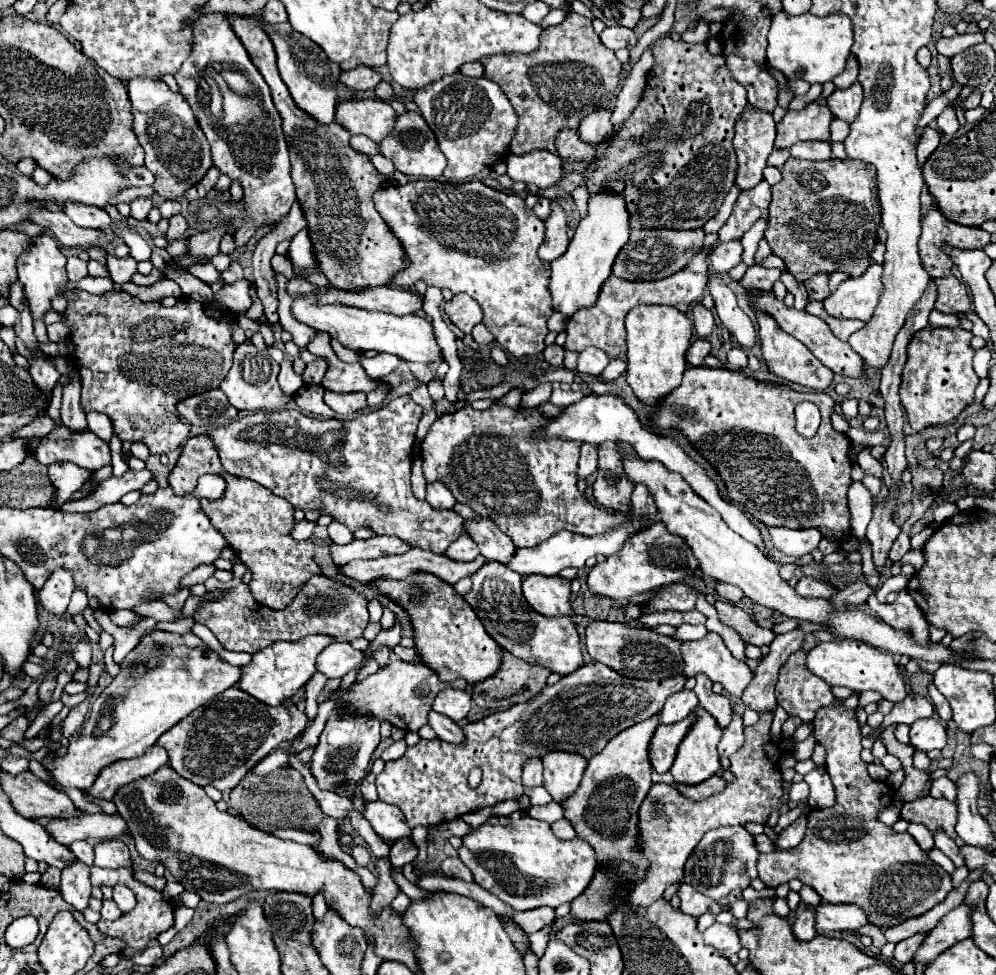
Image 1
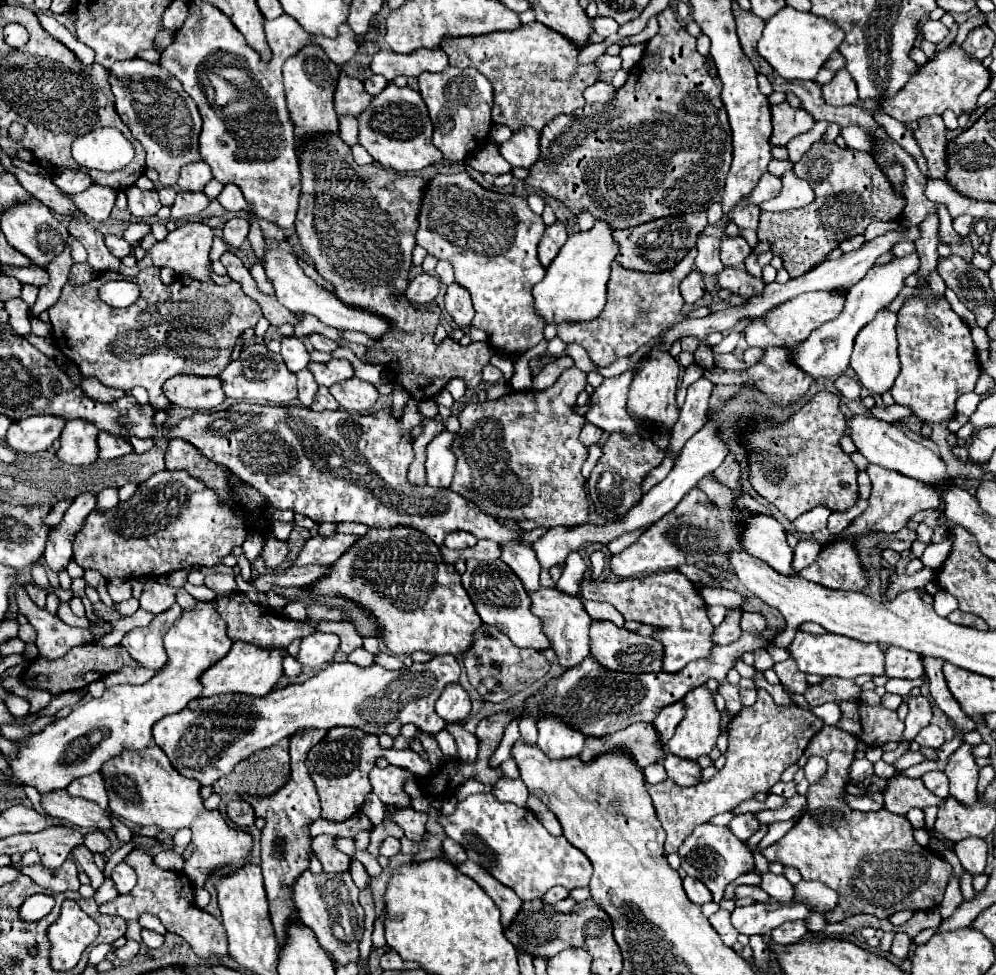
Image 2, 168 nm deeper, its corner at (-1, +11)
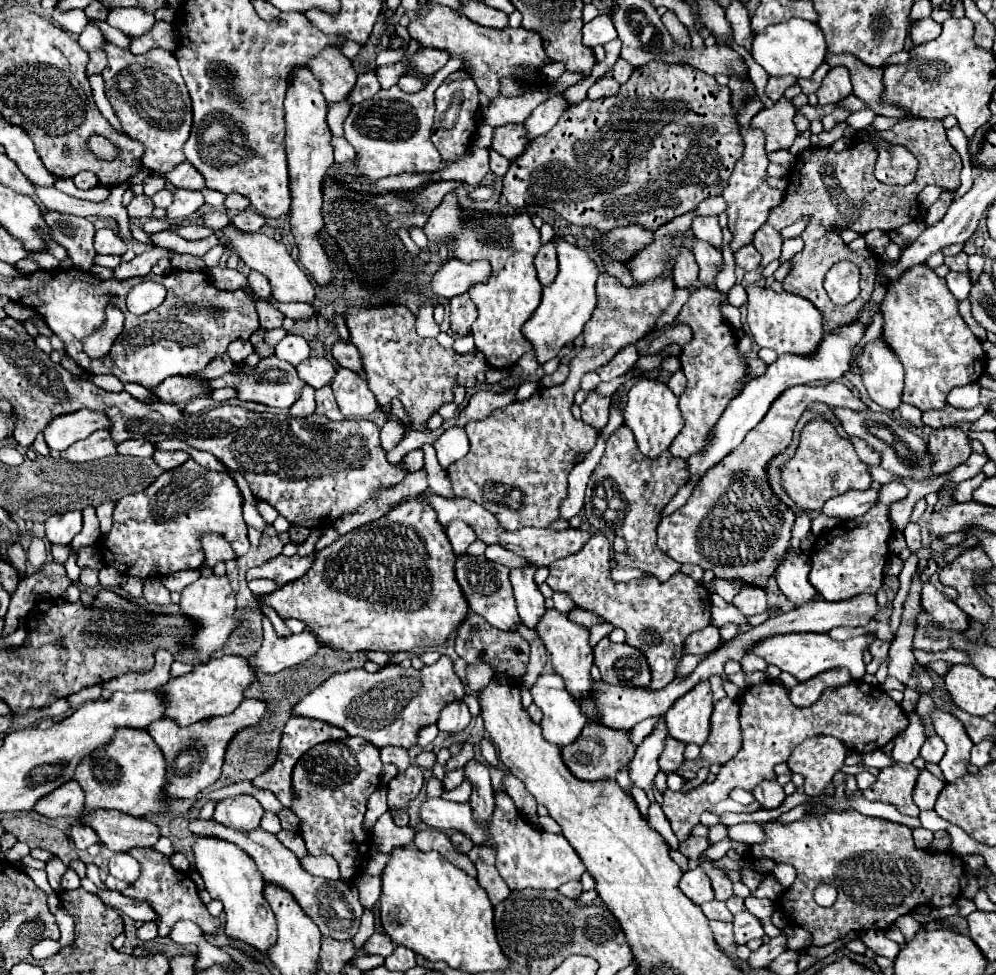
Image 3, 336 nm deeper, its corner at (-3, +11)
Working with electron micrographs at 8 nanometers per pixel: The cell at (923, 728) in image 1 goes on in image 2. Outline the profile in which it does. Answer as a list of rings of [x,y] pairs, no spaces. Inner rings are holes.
[[[929,724],[927,728],[923,728],[923,730],[917,734],[915,742],[917,742],[919,746],[929,746],[929,748],[937,750],[937,748],[941,748],[941,744],[945,742],[945,736],[943,736],[943,730],[941,730],[939,726]]]

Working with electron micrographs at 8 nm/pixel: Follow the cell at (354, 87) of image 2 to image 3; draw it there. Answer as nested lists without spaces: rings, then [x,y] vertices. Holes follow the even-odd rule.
[[[323,50],[315,62],[309,62],[311,72],[323,82],[323,96],[327,102],[347,100],[349,92],[357,82],[357,74],[351,66],[351,60],[341,54],[341,50]]]

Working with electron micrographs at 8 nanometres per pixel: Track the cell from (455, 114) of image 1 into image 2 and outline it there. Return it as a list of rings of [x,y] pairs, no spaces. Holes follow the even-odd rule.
[[[447,66],[441,72],[427,72],[419,76],[419,92],[429,108],[429,116],[433,120],[433,144],[443,152],[443,158],[447,162],[465,162],[465,158],[485,146],[489,142],[489,130],[491,130],[491,106],[493,106],[493,88],[489,80],[477,72],[475,68],[451,68]]]

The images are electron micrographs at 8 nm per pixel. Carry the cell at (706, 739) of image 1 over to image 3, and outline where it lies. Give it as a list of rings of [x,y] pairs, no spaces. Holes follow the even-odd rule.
[[[699,682],[667,710],[665,722],[669,736],[683,744],[703,746],[711,734],[713,704],[709,682]]]

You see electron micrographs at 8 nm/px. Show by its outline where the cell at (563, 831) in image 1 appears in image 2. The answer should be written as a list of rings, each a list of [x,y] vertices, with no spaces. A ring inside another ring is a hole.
[[[553,812],[537,814],[537,820],[545,826],[545,830],[547,830],[547,832],[551,832],[553,836],[561,836],[561,826],[559,826],[559,822],[557,822],[557,818],[555,818],[555,814],[553,814]]]

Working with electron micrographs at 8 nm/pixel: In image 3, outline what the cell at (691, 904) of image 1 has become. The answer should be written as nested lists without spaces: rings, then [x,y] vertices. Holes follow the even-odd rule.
[[[701,868],[687,870],[679,882],[679,888],[687,898],[691,898],[695,904],[705,904],[713,900],[713,890],[707,874],[703,874]]]

